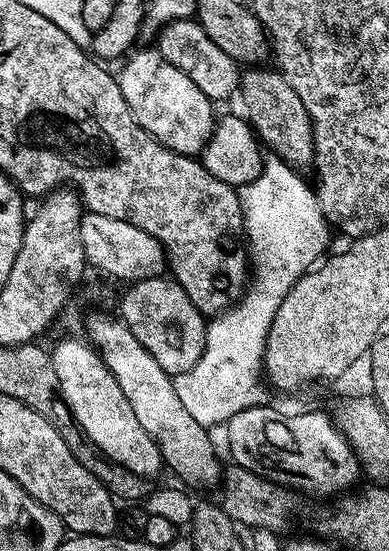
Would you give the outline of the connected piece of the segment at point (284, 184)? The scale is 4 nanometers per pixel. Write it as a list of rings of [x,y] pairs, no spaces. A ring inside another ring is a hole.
[[[272,159],[265,164],[258,179],[239,186],[240,206],[244,216],[244,237],[250,254],[250,284],[237,305],[207,322],[206,343],[198,363],[194,363],[189,373],[177,373],[172,377],[174,391],[178,395],[178,400],[182,402],[182,407],[186,407],[186,412],[205,427],[223,426],[231,417],[238,415],[238,411],[259,405],[265,400],[266,385],[262,380],[264,352],[268,332],[274,323],[274,315],[278,307],[282,307],[282,299],[286,299],[290,287],[294,287],[294,283],[298,283],[298,279],[329,252],[328,220],[324,218],[324,212],[320,209],[315,188],[309,182],[307,185],[303,179],[299,172],[284,161]]]

